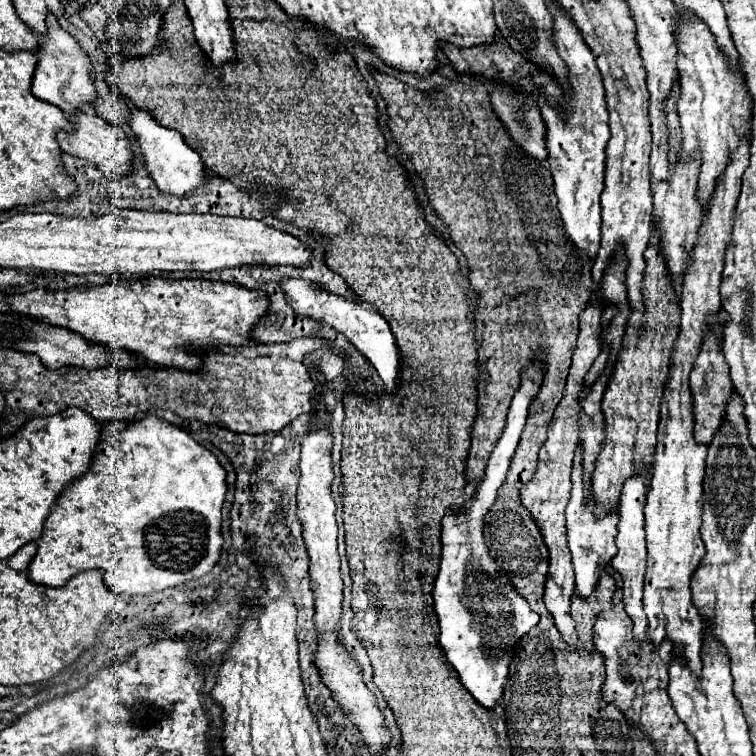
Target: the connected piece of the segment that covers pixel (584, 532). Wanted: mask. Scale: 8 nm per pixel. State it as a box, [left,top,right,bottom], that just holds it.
[566,447,618,597]

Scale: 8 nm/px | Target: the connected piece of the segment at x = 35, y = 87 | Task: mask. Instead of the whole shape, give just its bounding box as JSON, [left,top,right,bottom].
[32,15,96,115]

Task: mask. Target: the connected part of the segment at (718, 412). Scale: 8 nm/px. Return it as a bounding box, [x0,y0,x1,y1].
[690,335,732,443]

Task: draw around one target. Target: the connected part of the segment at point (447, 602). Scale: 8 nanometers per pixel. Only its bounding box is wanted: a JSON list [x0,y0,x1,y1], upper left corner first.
[432,363,540,709]

